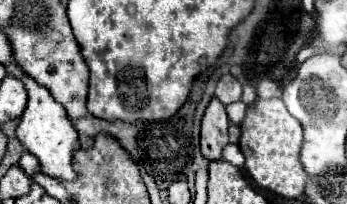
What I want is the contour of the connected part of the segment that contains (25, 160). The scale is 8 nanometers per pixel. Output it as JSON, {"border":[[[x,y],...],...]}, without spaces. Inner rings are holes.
{"border":[[[24,154],[24,156],[22,156],[22,160],[20,160],[20,168],[26,170],[26,174],[28,174],[30,178],[32,178],[34,174],[40,172],[40,164],[38,164],[38,160],[36,160],[32,154]]]}

